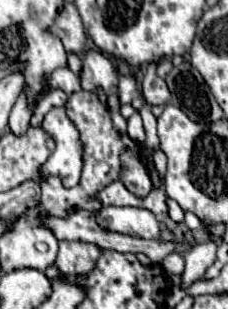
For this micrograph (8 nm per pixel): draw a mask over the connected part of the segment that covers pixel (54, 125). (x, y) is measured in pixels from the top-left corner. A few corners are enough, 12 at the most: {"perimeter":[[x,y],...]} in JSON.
{"perimeter":[[52,107],[42,129],[54,151],[36,183],[60,177],[76,187],[82,173],[82,141],[64,107]]}

